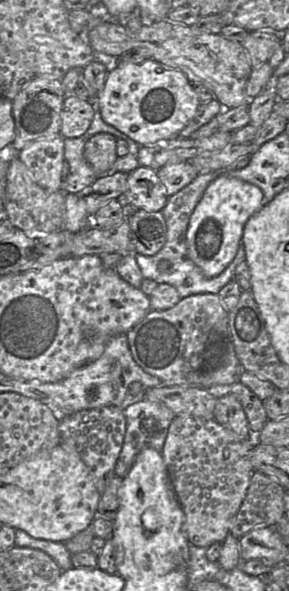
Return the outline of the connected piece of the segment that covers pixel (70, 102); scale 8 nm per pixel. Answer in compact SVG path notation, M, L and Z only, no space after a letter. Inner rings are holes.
M67 94L61 110L60 134L64 138L82 137L89 128L94 115L91 99L81 99Z

